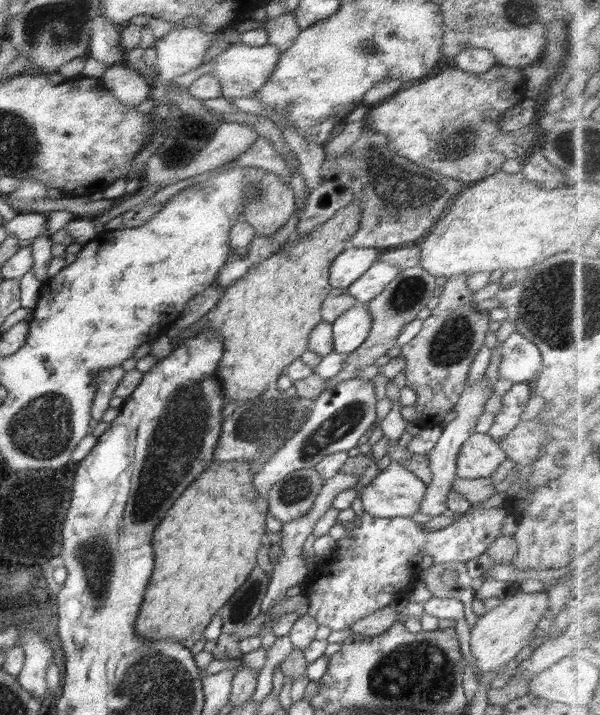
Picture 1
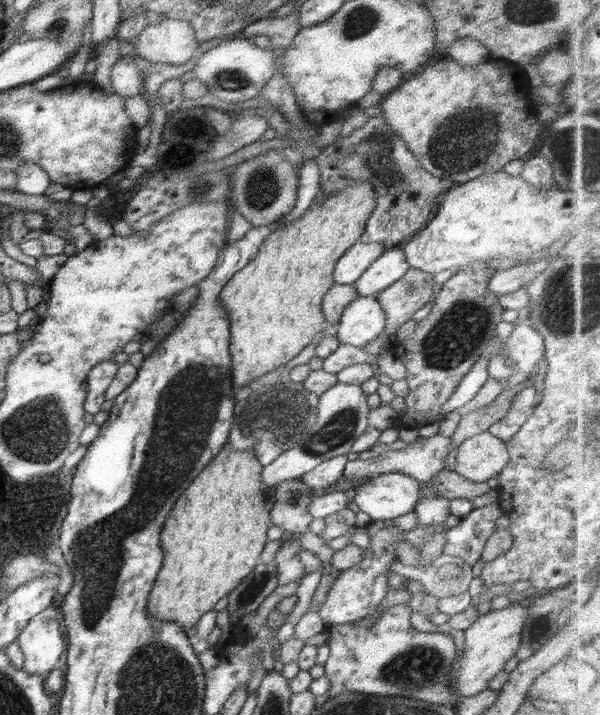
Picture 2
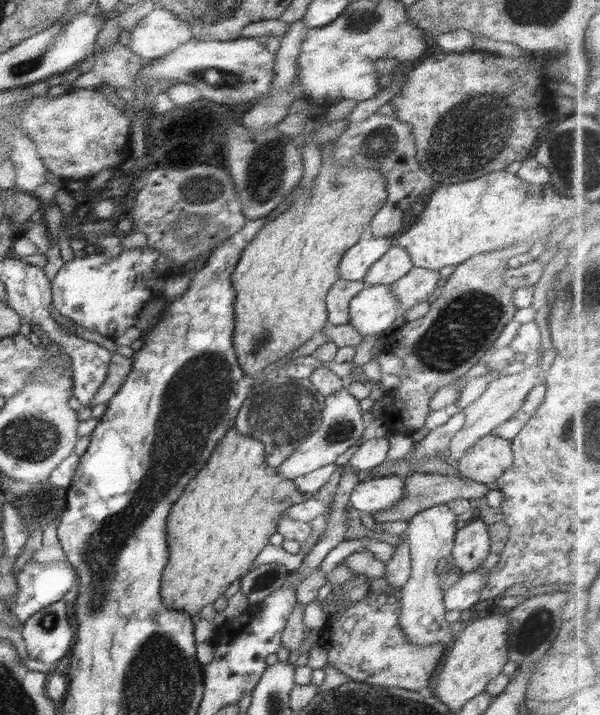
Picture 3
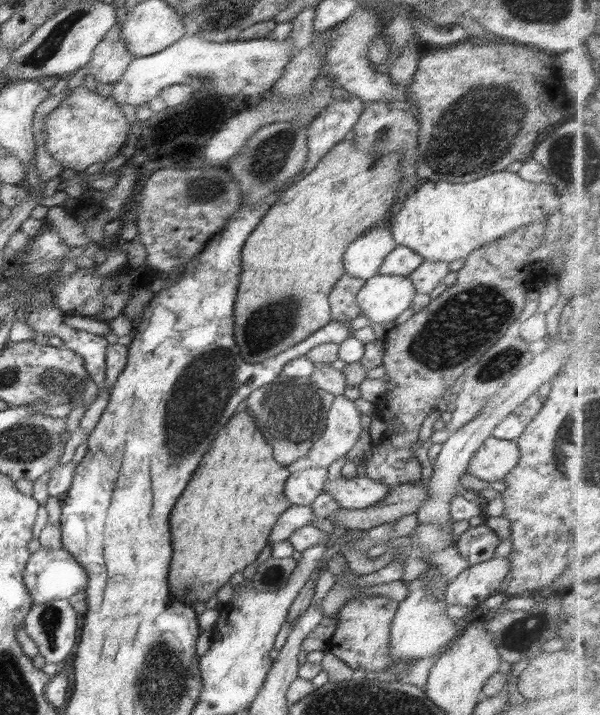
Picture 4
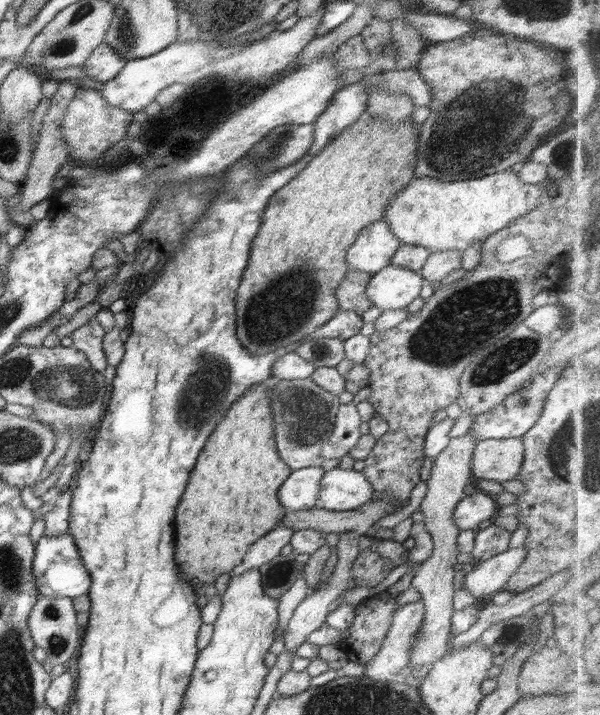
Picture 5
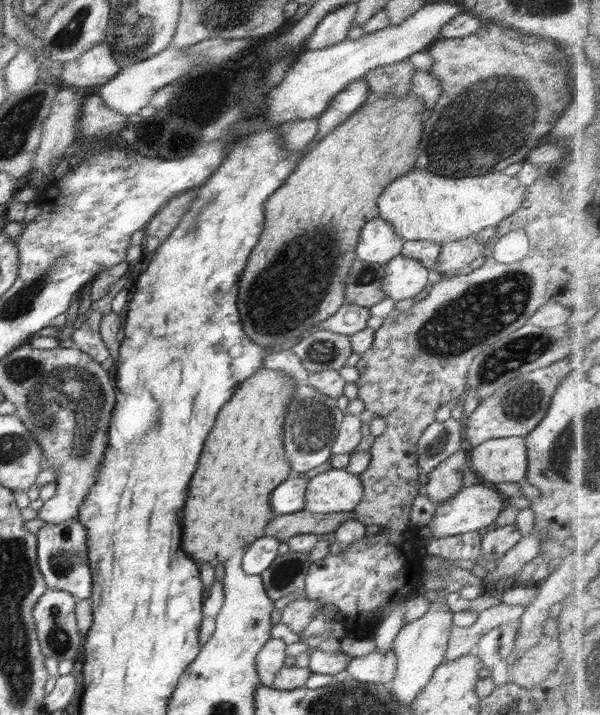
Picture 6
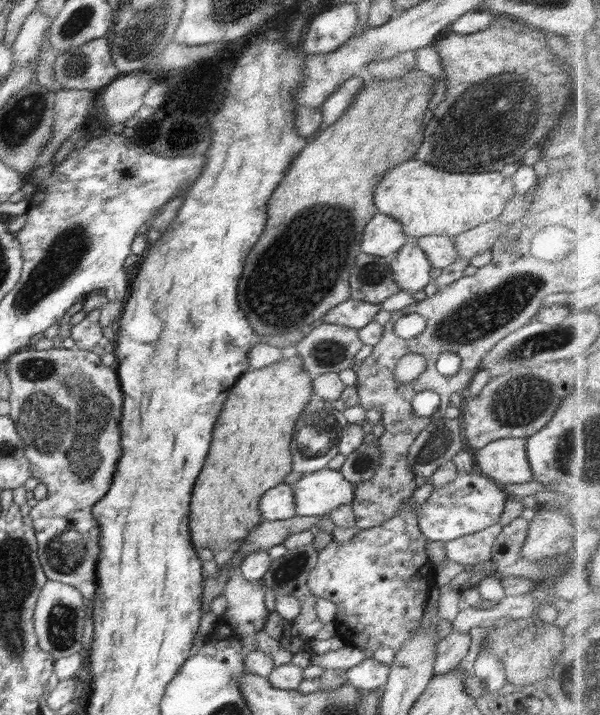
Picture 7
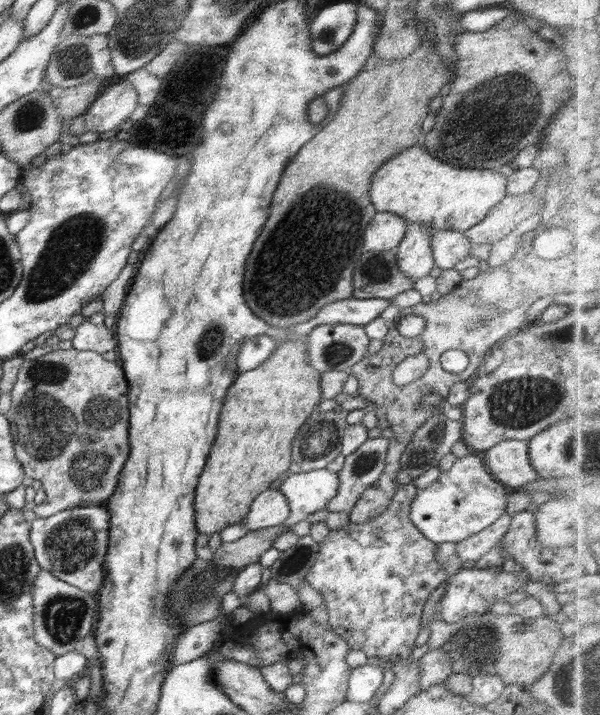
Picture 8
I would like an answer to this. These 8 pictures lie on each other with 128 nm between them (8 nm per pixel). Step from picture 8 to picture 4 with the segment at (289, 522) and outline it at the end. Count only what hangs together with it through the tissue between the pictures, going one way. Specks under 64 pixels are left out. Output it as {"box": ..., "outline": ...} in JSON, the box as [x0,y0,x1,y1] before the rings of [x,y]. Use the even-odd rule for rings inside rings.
{"box":[323,457,390,509],"outline":[[[346,457],[330,465],[323,492],[330,494],[341,509],[365,509],[384,499],[390,493],[390,486],[372,480],[365,474],[348,478],[342,476],[341,470],[349,460]]]}

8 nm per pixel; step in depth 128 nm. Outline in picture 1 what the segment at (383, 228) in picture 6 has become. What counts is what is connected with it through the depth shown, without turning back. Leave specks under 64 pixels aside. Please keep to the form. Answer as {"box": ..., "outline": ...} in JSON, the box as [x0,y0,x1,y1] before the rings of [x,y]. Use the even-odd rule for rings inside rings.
{"box":[330,246,381,288],"outline":[[[349,246],[342,251],[330,266],[331,288],[347,288],[366,272],[380,256],[381,249]]]}

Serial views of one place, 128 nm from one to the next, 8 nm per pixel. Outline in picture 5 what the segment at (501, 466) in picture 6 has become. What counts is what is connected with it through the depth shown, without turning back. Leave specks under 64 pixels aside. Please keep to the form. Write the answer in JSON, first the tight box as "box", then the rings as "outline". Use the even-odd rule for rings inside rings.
{"box":[471,438,524,483],"outline":[[[521,438],[478,441],[471,461],[474,479],[500,483],[516,479],[524,461],[524,450]]]}

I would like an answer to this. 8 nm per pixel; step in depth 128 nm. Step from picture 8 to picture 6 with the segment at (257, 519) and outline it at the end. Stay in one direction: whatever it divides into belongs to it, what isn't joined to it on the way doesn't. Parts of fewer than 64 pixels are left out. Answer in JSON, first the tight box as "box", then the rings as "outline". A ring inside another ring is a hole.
{"box":[270,473,308,515],"outline":[[[300,473],[292,474],[270,493],[274,515],[295,514],[306,508],[308,479]]]}

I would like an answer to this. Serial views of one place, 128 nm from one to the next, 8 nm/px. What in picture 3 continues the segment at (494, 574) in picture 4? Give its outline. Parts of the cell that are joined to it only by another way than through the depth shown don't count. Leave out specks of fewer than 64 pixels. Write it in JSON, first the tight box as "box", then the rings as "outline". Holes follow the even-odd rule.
{"box":[443,569,488,610],"outline":[[[474,569],[464,573],[458,583],[444,592],[443,601],[446,610],[468,610],[480,601],[480,590],[486,584],[488,569]]]}

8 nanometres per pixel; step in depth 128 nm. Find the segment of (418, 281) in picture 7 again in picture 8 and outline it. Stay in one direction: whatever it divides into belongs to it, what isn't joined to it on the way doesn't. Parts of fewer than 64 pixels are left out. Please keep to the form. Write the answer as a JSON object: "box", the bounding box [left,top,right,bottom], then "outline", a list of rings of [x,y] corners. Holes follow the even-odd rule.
{"box":[395,223,435,282],"outline":[[[408,223],[406,235],[397,246],[395,258],[398,267],[414,282],[429,275],[434,268],[435,262],[430,247],[433,233],[434,230],[430,230],[426,223]]]}

